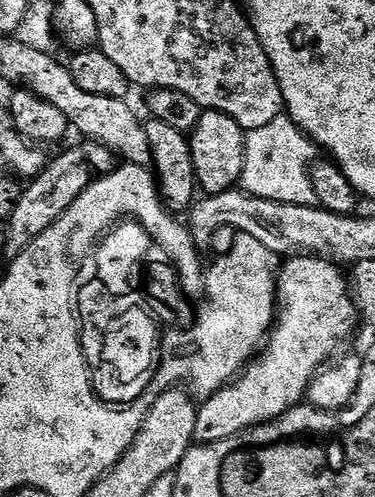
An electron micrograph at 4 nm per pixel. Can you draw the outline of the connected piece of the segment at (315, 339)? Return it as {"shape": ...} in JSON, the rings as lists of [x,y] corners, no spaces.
{"shape":[[[301,254],[285,259],[278,272],[276,298],[278,315],[274,327],[263,345],[262,351],[244,368],[231,383],[217,390],[213,396],[199,405],[196,414],[196,440],[202,444],[213,444],[231,436],[255,428],[257,424],[266,424],[289,412],[305,399],[308,385],[321,371],[324,359],[339,346],[343,340],[352,336],[358,324],[358,309],[350,291],[349,281],[342,273],[341,265],[331,260],[321,260],[319,256]]]}

